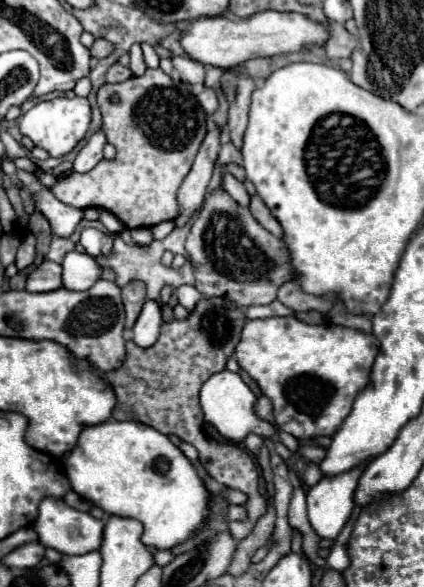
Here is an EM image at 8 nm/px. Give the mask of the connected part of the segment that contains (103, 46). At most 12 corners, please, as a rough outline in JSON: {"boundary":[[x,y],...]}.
{"boundary":[[96,39],[90,47],[90,55],[104,59],[110,55],[114,45],[106,39]]}

